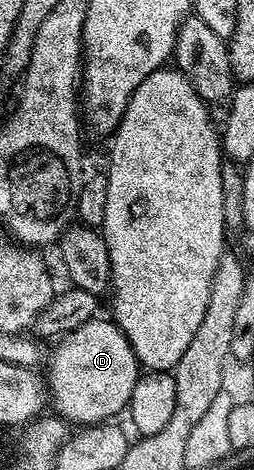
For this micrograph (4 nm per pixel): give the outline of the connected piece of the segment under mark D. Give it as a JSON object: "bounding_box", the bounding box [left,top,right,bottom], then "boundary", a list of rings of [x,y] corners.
{"bounding_box":[46,319,142,427],"boundary":[[[97,319],[90,323],[84,323],[82,327],[78,327],[72,333],[65,333],[55,342],[56,350],[51,350],[50,356],[47,358],[46,366],[48,365],[48,373],[46,372],[46,389],[50,394],[50,405],[52,405],[57,414],[64,419],[64,421],[71,423],[76,427],[89,427],[92,425],[99,425],[101,423],[111,422],[116,419],[119,413],[123,414],[128,408],[130,403],[130,395],[134,395],[134,387],[136,386],[136,380],[142,376],[142,366],[139,361],[136,360],[136,353],[130,347],[128,337],[121,329],[118,328],[115,321],[111,319]]]}

